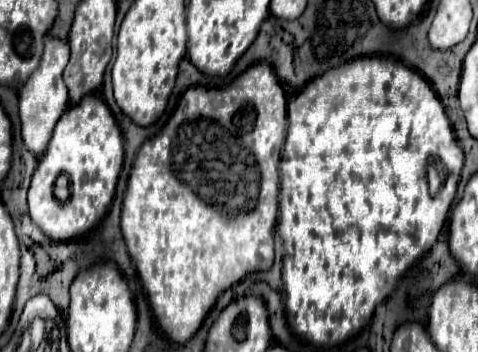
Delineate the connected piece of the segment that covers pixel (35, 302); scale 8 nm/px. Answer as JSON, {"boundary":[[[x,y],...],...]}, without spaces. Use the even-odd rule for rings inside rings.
{"boundary":[[[36,295],[32,297],[26,307],[24,307],[24,313],[22,313],[22,319],[18,323],[18,331],[26,329],[36,317],[40,319],[50,319],[58,325],[58,329],[64,329],[64,319],[60,315],[60,311],[56,309],[56,305],[50,301],[48,295]]]}

